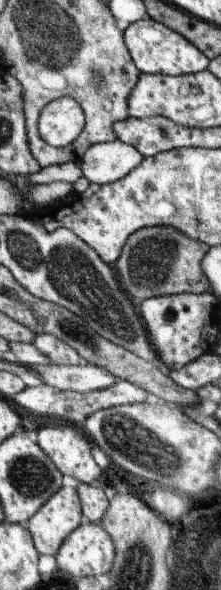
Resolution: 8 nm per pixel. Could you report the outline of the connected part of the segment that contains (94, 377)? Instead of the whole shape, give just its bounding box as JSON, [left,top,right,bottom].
[25,363,117,393]

